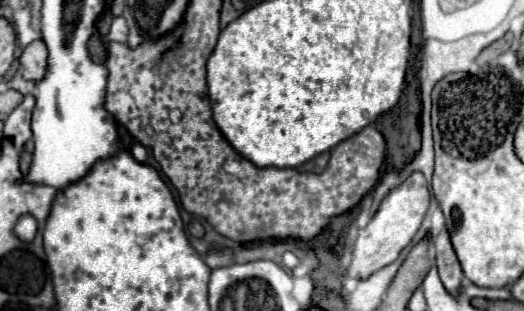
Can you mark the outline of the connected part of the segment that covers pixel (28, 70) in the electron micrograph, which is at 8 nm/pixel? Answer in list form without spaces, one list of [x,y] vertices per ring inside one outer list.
[[[42,38],[34,40],[32,44],[28,44],[22,52],[22,56],[18,58],[20,66],[22,66],[22,76],[26,80],[42,80],[48,68],[48,48],[44,44]]]

